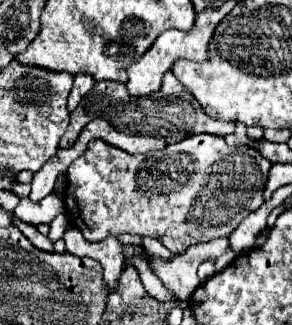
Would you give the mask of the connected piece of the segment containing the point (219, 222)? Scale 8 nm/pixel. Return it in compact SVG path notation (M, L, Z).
M207 133L185 137L161 151L149 151L143 155L129 155L121 149L105 145L103 141L93 141L93 145L89 145L89 149L67 169L67 219L91 243L103 241L109 235L133 233L153 237L171 253L181 255L191 245L199 245L215 237L229 237L245 215L257 211L263 205L263 189L269 167L271 163L255 149L249 149L247 145L227 147L223 137Z

